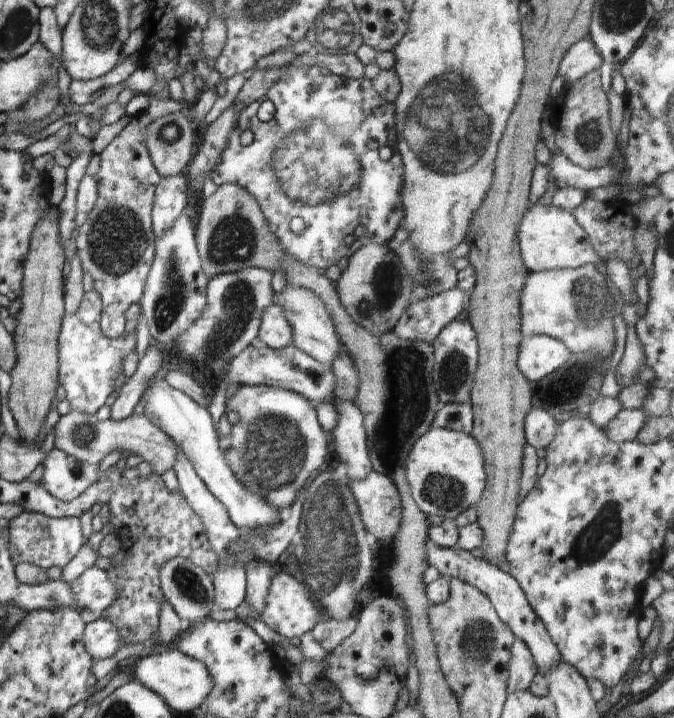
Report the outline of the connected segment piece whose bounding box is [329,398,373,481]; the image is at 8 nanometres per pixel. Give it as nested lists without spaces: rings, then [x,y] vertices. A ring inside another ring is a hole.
[[[336,398],[333,401],[339,413],[339,424],[329,437],[336,446],[338,456],[341,456],[341,463],[346,466],[346,476],[352,481],[363,480],[373,468],[362,412],[352,402]]]

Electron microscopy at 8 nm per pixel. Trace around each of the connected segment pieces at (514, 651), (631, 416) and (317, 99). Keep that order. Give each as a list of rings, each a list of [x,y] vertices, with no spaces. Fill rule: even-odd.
[[[516,639],[511,647],[507,694],[514,691],[528,691],[538,670],[528,646]]]
[[[624,409],[605,429],[613,442],[634,441],[650,416],[643,409]]]
[[[318,66],[282,68],[281,78],[270,91],[240,112],[221,162],[209,176],[218,187],[231,183],[246,188],[258,202],[270,230],[288,255],[316,270],[328,269],[338,265],[342,258],[350,259],[366,244],[388,244],[405,218],[401,194],[403,161],[394,147],[395,139],[388,138],[390,132],[396,130],[395,120],[376,120],[377,116],[373,114],[376,108],[386,108],[387,105],[366,77],[355,80],[322,74]],[[267,100],[276,107],[276,114],[270,122],[264,123],[257,114],[260,105]],[[246,130],[254,135],[250,146],[242,146],[239,140],[240,133]],[[380,147],[393,148],[391,160],[385,162],[380,159]],[[294,217],[302,218],[306,224],[305,230],[298,235],[290,230]]]

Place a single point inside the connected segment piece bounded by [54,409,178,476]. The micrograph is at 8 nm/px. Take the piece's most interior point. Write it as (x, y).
(81, 435)

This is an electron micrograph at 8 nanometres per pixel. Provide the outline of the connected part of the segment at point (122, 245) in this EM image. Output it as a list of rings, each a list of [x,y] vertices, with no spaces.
[[[147,111],[132,116],[133,120],[108,144],[100,154],[101,164],[93,178],[98,182],[98,201],[86,223],[80,227],[76,238],[75,252],[78,254],[83,270],[94,278],[95,290],[100,294],[103,310],[100,327],[106,339],[118,339],[127,330],[128,312],[137,308],[142,299],[148,274],[150,273],[156,247],[152,231],[152,210],[155,191],[161,182],[147,147],[144,130],[153,122]]]

